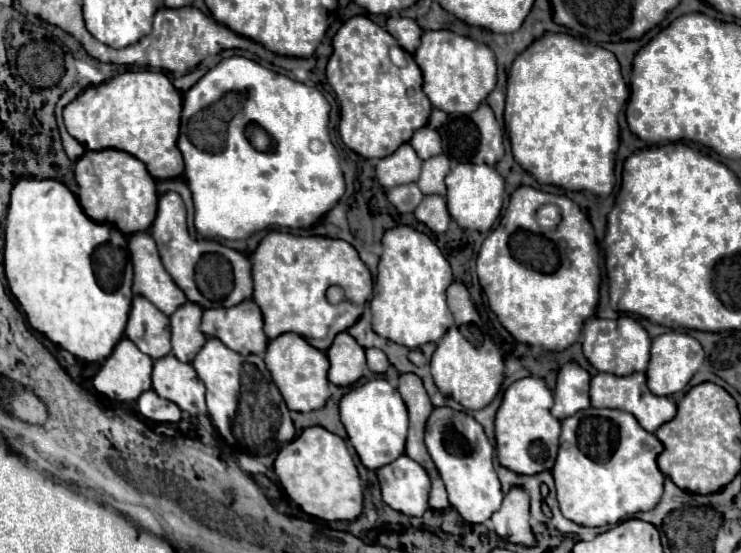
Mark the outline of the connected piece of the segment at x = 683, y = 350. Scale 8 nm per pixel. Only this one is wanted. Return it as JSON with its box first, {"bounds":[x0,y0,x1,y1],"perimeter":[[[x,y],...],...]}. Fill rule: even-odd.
{"bounds":[646,331,704,397],"perimeter":[[[676,331],[658,335],[656,339],[652,339],[650,365],[646,371],[648,389],[654,395],[664,395],[664,397],[670,397],[670,395],[682,391],[688,385],[688,381],[692,379],[692,375],[698,371],[702,361],[704,361],[704,349],[702,349],[700,341],[696,341],[694,337],[690,337],[686,333],[676,333]]]}

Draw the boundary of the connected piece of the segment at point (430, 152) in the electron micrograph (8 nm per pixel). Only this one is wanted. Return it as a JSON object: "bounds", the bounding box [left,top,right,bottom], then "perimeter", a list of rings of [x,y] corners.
{"bounds":[410,125,442,159],"perimeter":[[[428,125],[420,127],[420,131],[416,131],[416,135],[412,135],[410,143],[412,143],[414,151],[420,155],[420,159],[430,159],[430,157],[442,153],[440,135],[436,129],[430,129]]]}

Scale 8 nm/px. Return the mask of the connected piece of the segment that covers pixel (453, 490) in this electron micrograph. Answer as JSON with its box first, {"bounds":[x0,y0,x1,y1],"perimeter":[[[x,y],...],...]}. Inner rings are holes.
{"bounds":[424,407,504,523],"perimeter":[[[434,407],[426,423],[424,443],[446,485],[450,505],[468,523],[488,521],[492,513],[500,509],[504,493],[492,463],[494,447],[490,445],[482,425],[464,411],[454,411],[450,407]]]}

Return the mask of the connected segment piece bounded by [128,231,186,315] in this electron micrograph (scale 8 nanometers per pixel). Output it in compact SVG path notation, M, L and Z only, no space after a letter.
M148 231L134 233L128 237L128 247L134 265L134 293L152 301L162 313L172 315L172 311L186 303L186 295L164 271L152 235Z

